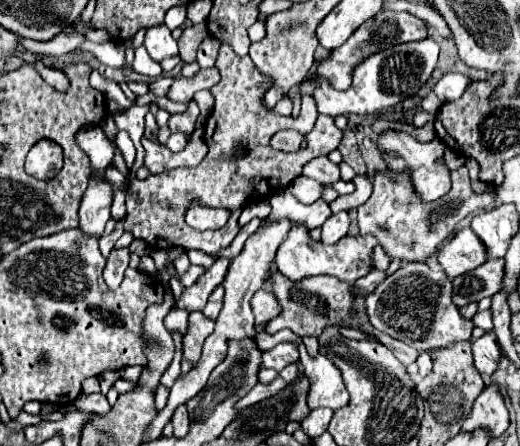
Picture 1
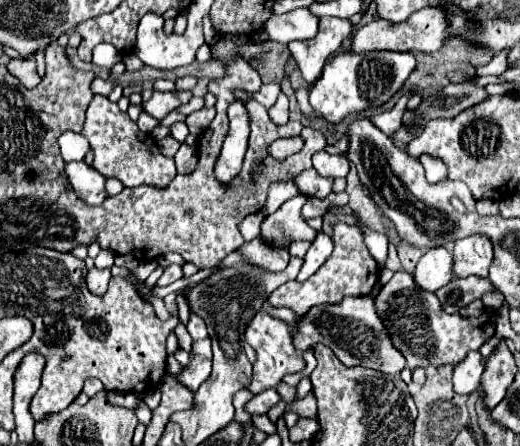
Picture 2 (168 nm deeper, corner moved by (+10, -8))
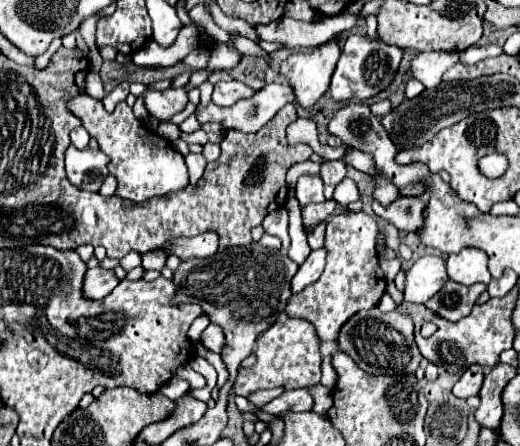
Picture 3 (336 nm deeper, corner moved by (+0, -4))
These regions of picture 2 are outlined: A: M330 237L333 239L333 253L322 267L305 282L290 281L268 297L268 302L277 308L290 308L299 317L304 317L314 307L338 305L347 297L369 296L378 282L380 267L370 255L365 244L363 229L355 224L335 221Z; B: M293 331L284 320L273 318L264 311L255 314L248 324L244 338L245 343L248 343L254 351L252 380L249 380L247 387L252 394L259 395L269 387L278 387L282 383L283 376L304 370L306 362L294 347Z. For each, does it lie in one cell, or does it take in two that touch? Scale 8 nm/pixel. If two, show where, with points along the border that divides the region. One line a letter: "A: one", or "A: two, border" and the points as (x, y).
A: one
B: one

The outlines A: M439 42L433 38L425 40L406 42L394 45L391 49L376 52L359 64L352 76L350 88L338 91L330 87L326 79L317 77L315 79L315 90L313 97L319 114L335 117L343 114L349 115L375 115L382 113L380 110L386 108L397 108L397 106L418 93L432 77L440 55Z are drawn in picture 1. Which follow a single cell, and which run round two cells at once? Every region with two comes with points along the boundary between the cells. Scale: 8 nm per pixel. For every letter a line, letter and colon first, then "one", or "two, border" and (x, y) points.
A: one

